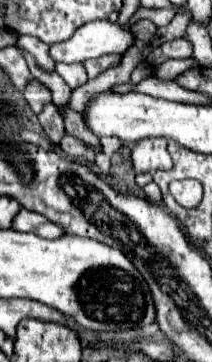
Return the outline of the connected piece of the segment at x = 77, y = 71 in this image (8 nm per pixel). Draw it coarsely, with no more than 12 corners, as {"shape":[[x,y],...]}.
{"shape":[[55,64],[55,72],[77,88],[87,82],[83,64]]}

